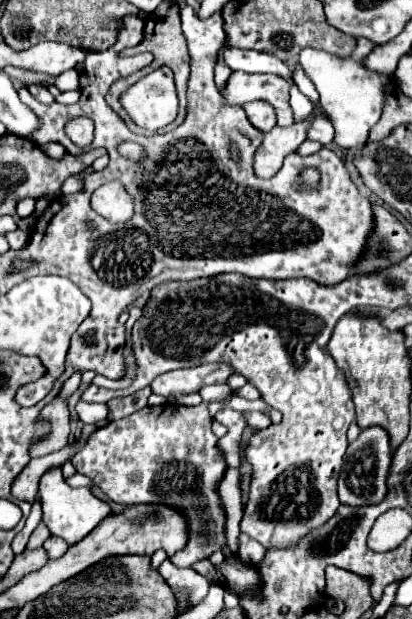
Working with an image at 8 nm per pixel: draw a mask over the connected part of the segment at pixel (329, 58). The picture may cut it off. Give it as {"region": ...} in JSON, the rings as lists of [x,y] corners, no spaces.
{"region":[[[359,38],[353,54],[349,58],[339,58],[321,50],[305,48],[301,52],[301,66],[309,80],[315,84],[319,96],[321,96],[321,106],[329,114],[333,126],[335,126],[335,138],[333,142],[341,148],[361,148],[365,146],[369,138],[369,130],[377,124],[383,104],[385,104],[385,94],[383,88],[391,80],[391,76],[383,76],[377,72],[371,72],[361,66],[361,60],[375,48],[371,40]]]}

